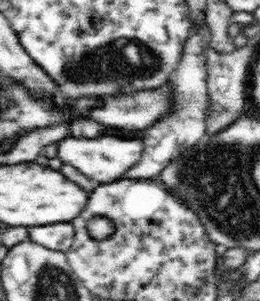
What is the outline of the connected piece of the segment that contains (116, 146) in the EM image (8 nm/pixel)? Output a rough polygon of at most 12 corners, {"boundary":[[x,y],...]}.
{"boundary":[[65,137],[59,159],[99,183],[141,159],[141,139]]}

